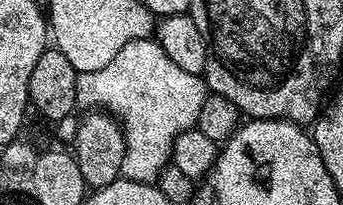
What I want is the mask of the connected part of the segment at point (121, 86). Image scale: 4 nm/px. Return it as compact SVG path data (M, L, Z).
M154 38L134 39L119 50L117 57L109 61L103 69L84 71L77 81L76 104L83 109L102 109L119 120L125 137L125 153L123 154L122 178L155 183L163 168L171 161L171 150L182 131L190 131L196 126L201 117L201 105L205 105L209 88L203 75L185 73L174 63L169 53L161 49Z

